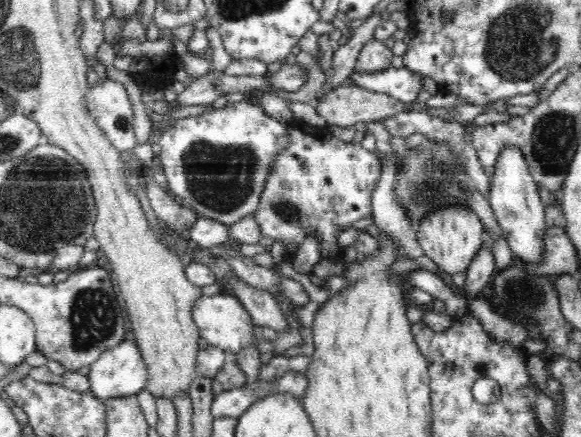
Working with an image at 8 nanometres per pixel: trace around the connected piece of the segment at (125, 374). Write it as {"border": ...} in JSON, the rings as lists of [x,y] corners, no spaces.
{"border":[[[124,340],[102,352],[98,360],[90,365],[87,377],[91,393],[103,402],[107,399],[137,395],[138,392],[145,389],[147,384],[148,373],[146,370],[147,366],[143,361],[140,347],[136,342]]]}

